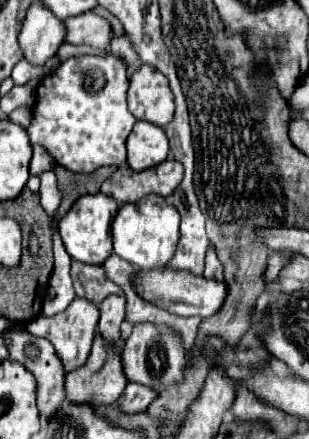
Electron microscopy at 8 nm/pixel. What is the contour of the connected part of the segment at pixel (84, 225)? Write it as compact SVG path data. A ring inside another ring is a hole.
M102 192L90 196L80 196L72 208L66 212L66 216L60 220L58 230L62 236L62 242L66 246L66 252L70 258L86 264L104 264L104 260L112 254L112 236L110 236L110 224L114 220L114 214L118 210L118 202L114 198L104 196Z

